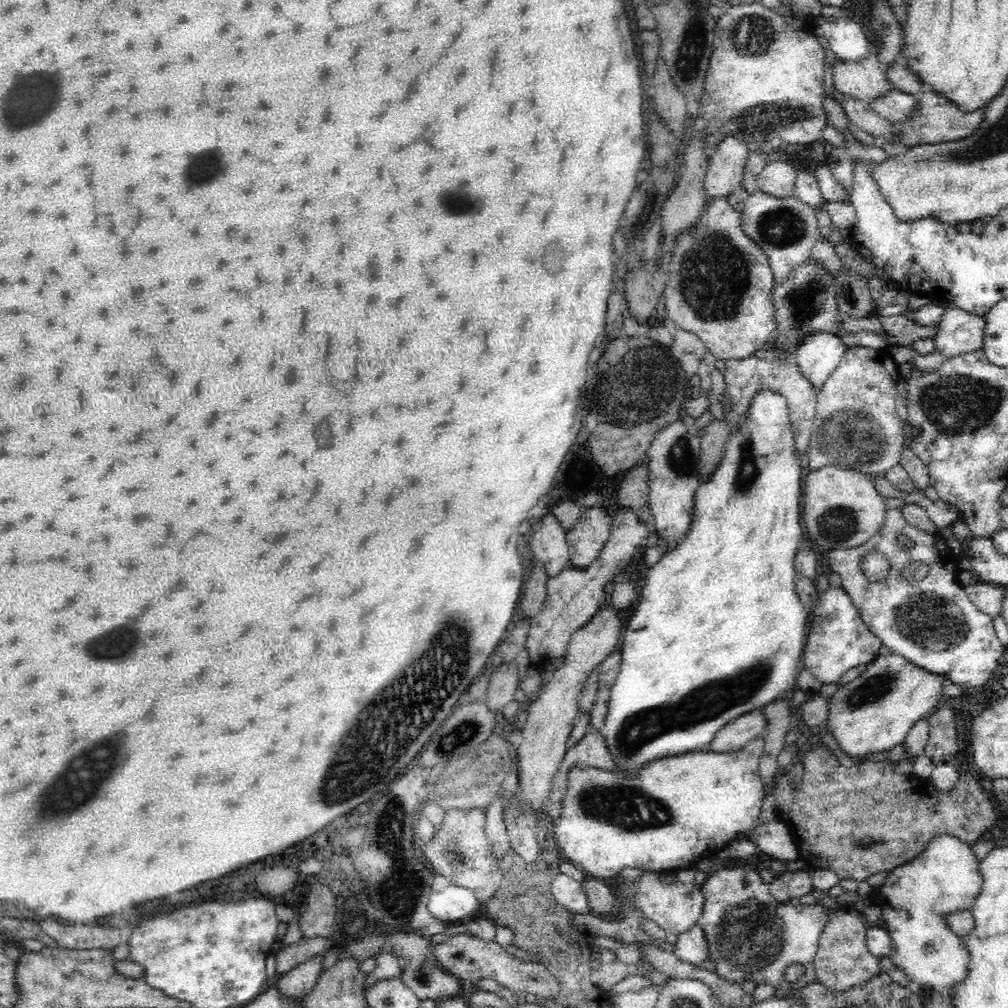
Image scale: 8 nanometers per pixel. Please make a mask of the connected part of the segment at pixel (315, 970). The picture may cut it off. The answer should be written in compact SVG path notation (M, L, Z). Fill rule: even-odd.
M318 954L302 962L288 974L284 974L276 982L276 988L280 988L280 996L284 996L286 1000L302 1000L304 996L308 996L314 990L314 986L318 984L320 974L324 972L322 960L324 960L324 954Z

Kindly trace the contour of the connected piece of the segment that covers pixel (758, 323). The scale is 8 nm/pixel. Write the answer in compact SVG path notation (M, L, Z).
M726 198L712 200L712 204L702 210L696 226L676 238L666 272L668 282L664 290L664 304L668 320L674 322L674 326L696 334L706 344L708 352L716 356L716 360L728 362L762 354L764 344L770 340L778 326L776 306L772 302L772 294L776 294L776 278L770 266L770 258L748 234L744 234L742 214L734 212Z

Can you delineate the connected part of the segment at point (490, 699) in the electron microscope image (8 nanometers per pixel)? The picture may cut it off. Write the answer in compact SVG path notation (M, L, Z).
M508 662L502 664L494 670L490 684L488 684L488 692L484 696L484 702L488 706L490 712L502 712L502 708L514 700L516 690L520 688L520 680L518 680L518 668L516 662Z

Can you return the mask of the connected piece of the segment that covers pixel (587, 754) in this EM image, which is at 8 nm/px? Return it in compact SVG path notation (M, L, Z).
M596 730L590 732L574 748L568 750L564 762L560 764L560 768L554 776L554 782L552 782L552 792L550 792L550 802L552 804L562 802L562 798L566 796L566 780L568 780L568 772L572 770L572 766L612 772L618 764L610 756L604 736Z

